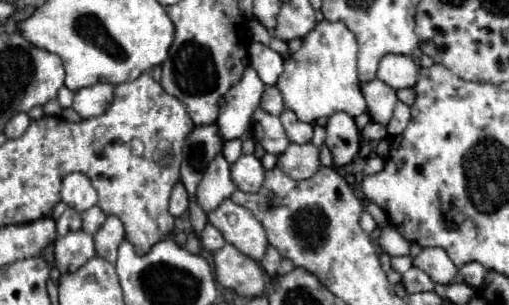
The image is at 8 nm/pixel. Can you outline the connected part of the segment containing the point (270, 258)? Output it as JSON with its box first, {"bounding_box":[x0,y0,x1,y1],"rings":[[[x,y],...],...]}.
{"bounding_box":[261,247,281,279],"rings":[[[269,247],[267,253],[265,253],[265,257],[263,257],[263,261],[261,261],[265,273],[275,279],[277,277],[277,271],[279,271],[279,263],[281,263],[281,257],[279,257],[277,249],[275,247]]]}

